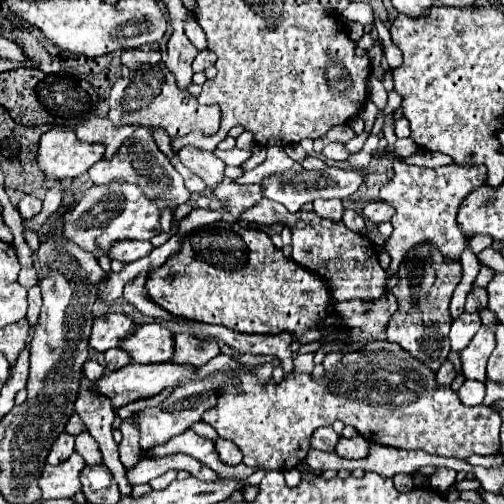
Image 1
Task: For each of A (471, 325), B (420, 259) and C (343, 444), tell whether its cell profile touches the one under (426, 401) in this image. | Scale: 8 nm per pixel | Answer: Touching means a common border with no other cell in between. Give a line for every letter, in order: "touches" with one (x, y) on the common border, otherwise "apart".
A: apart
B: touches (411, 354)
C: touches (364, 438)

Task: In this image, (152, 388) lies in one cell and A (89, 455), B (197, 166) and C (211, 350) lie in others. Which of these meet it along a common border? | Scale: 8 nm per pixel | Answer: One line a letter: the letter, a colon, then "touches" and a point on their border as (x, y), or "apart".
A: apart
B: apart
C: touches (183, 365)

